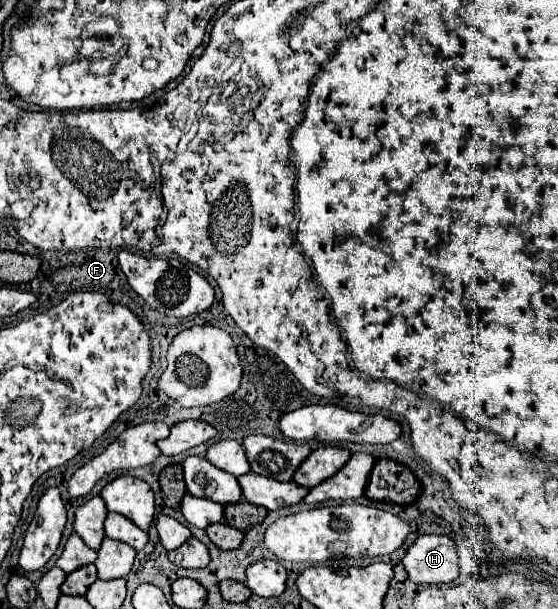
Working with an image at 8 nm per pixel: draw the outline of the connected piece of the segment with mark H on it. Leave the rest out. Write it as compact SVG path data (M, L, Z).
M420 535L406 551L402 565L414 583L450 583L458 577L456 545L444 535Z

